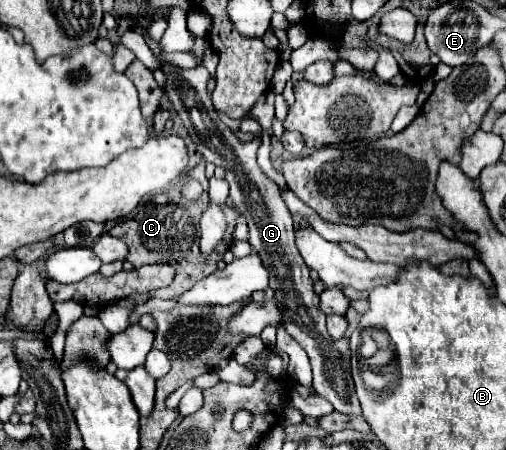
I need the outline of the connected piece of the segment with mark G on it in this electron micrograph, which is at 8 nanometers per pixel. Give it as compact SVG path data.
M169 67L163 69L167 75L165 93L169 95L173 109L181 117L189 137L193 139L197 151L215 165L225 167L225 179L231 187L231 199L237 209L245 215L249 225L249 243L257 249L263 265L269 271L269 287L275 291L275 299L279 301L283 323L287 333L305 349L313 367L313 387L325 397L335 411L339 413L355 413L359 415L359 399L355 395L355 385L351 379L351 351L349 339L333 339L325 327L325 313L319 305L319 295L311 281L309 267L303 263L297 247L295 247L295 229L293 217L285 207L279 187L273 179L269 179L257 165L257 149L259 141L241 143L231 129L217 117L215 107L207 95L207 71L173 71Z

